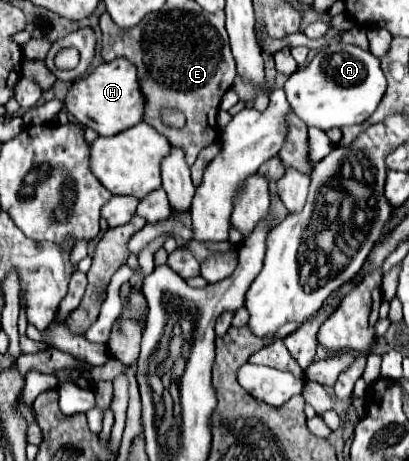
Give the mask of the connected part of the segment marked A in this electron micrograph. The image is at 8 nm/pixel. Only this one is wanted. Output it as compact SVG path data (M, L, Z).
M332 42L332 46L316 52L310 64L298 68L284 84L284 92L294 114L302 118L308 128L314 126L324 132L364 122L376 110L384 90L386 78L380 70L378 58L358 46L340 42Z

